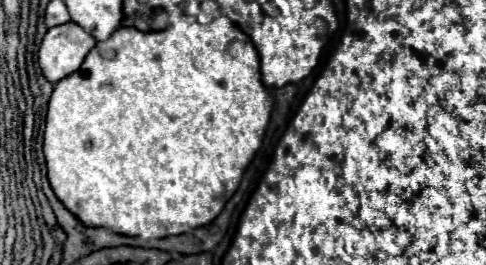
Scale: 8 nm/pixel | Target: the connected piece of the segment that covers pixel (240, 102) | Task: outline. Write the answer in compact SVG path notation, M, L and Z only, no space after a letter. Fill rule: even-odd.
M182 16L178 22L162 32L140 32L136 28L118 28L106 42L98 42L86 56L78 72L62 78L54 84L54 92L48 102L46 130L44 130L44 156L48 166L48 180L58 200L86 226L108 228L124 236L152 236L166 238L172 234L184 234L190 228L210 224L224 208L224 204L236 192L244 168L254 158L262 144L268 120L272 112L272 96L260 78L260 60L250 38L240 32L226 16L214 18L202 26L192 16Z

